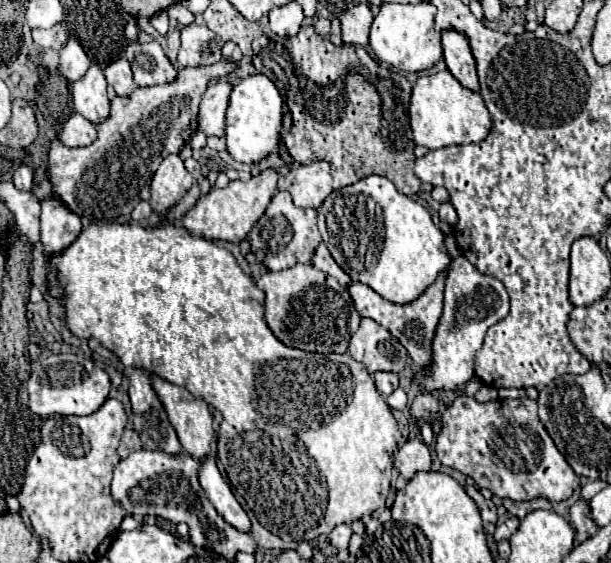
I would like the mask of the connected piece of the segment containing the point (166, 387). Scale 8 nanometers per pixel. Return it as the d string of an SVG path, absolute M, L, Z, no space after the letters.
M150 375L150 385L156 391L158 399L162 401L162 405L164 405L164 409L168 413L168 419L170 419L172 427L176 429L184 451L188 455L196 457L196 459L202 459L204 455L208 455L212 451L212 445L216 443L216 431L212 429L212 413L208 409L208 403L204 399L200 399L200 397L194 397L188 389L172 385L172 383L160 379L158 375Z

